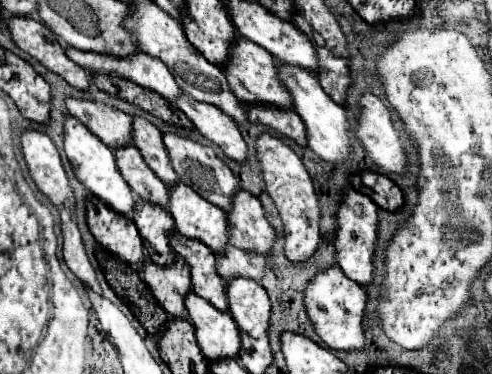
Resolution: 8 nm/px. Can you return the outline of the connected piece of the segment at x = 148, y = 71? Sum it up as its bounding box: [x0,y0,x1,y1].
[66,46,182,102]

